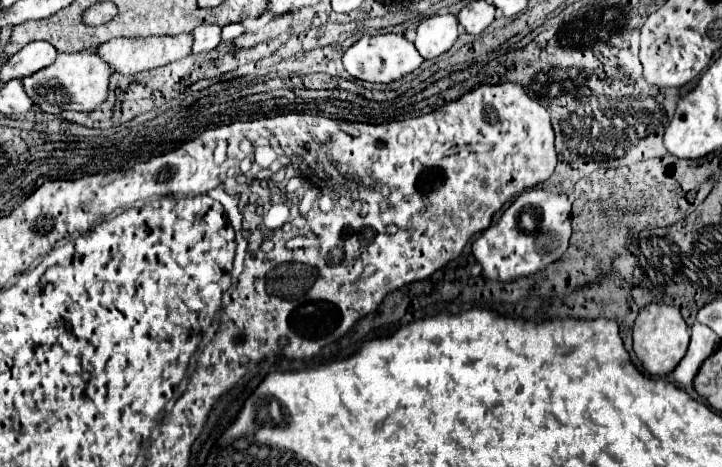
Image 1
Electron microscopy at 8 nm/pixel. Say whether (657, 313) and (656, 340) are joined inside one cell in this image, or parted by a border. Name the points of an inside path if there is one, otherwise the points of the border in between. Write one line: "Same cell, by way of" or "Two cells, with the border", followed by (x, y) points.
Same cell, by way of (657, 336)

